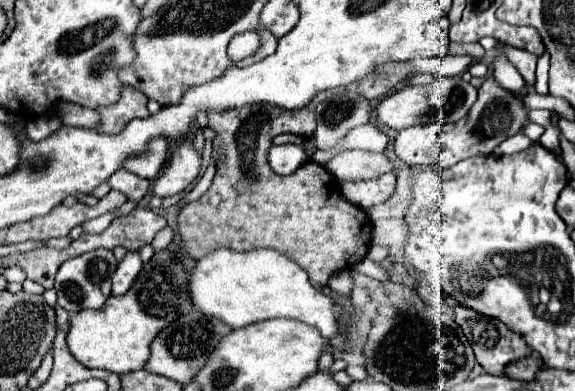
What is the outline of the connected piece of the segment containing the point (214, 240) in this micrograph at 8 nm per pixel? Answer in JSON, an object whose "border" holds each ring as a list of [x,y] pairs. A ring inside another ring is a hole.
{"border":[[[322,95],[314,97],[308,107],[302,107],[298,111],[280,111],[280,107],[270,107],[264,103],[234,111],[206,111],[208,127],[218,133],[214,139],[214,151],[220,151],[224,159],[216,163],[218,171],[206,195],[180,209],[178,227],[184,249],[190,257],[202,259],[202,255],[208,255],[218,247],[228,247],[234,251],[272,247],[304,267],[312,285],[316,287],[324,287],[336,271],[352,269],[358,259],[366,257],[370,247],[372,223],[366,221],[366,213],[360,207],[354,207],[352,203],[340,199],[338,189],[334,189],[334,177],[322,165],[306,163],[290,177],[280,177],[270,169],[266,161],[268,147],[276,133],[296,133],[302,137],[312,137],[316,129],[316,103],[320,103],[320,99]]]}

